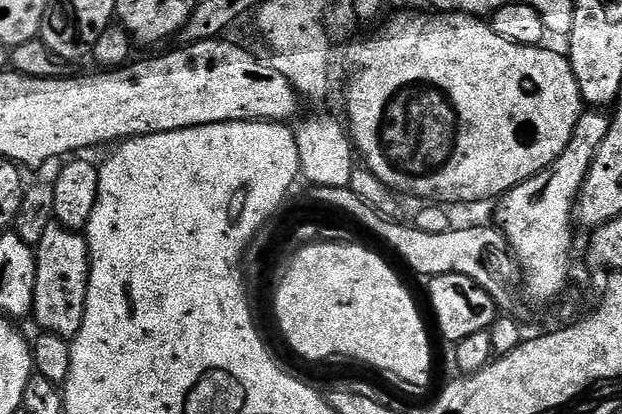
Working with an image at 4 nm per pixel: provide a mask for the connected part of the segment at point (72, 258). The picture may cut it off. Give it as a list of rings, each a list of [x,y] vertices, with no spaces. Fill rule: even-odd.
[[[54,221],[47,225],[43,241],[35,248],[37,272],[35,273],[35,301],[32,318],[37,319],[40,330],[47,335],[58,335],[72,341],[79,333],[87,305],[89,288],[89,243],[84,234],[69,231]]]

